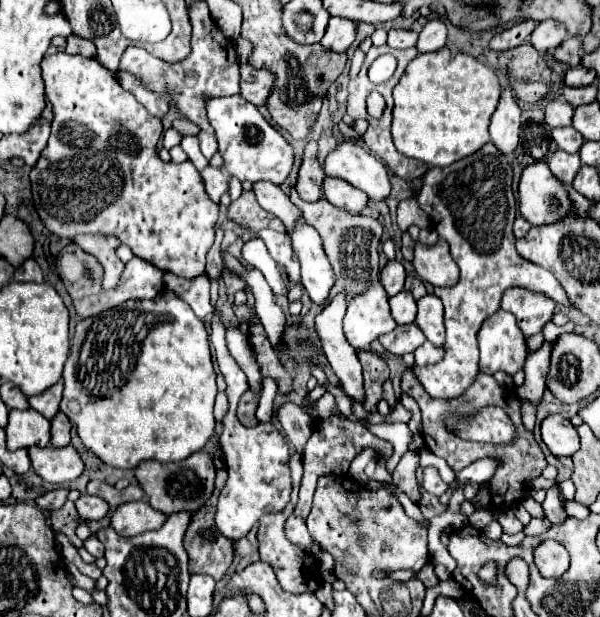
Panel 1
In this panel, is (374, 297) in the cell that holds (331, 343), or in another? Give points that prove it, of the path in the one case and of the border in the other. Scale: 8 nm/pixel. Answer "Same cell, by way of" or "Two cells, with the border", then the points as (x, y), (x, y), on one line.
Two cells, with the border (348, 300), (346, 315), (343, 319), (343, 331), (346, 335), (346, 338), (348, 339), (348, 342), (356, 349)

